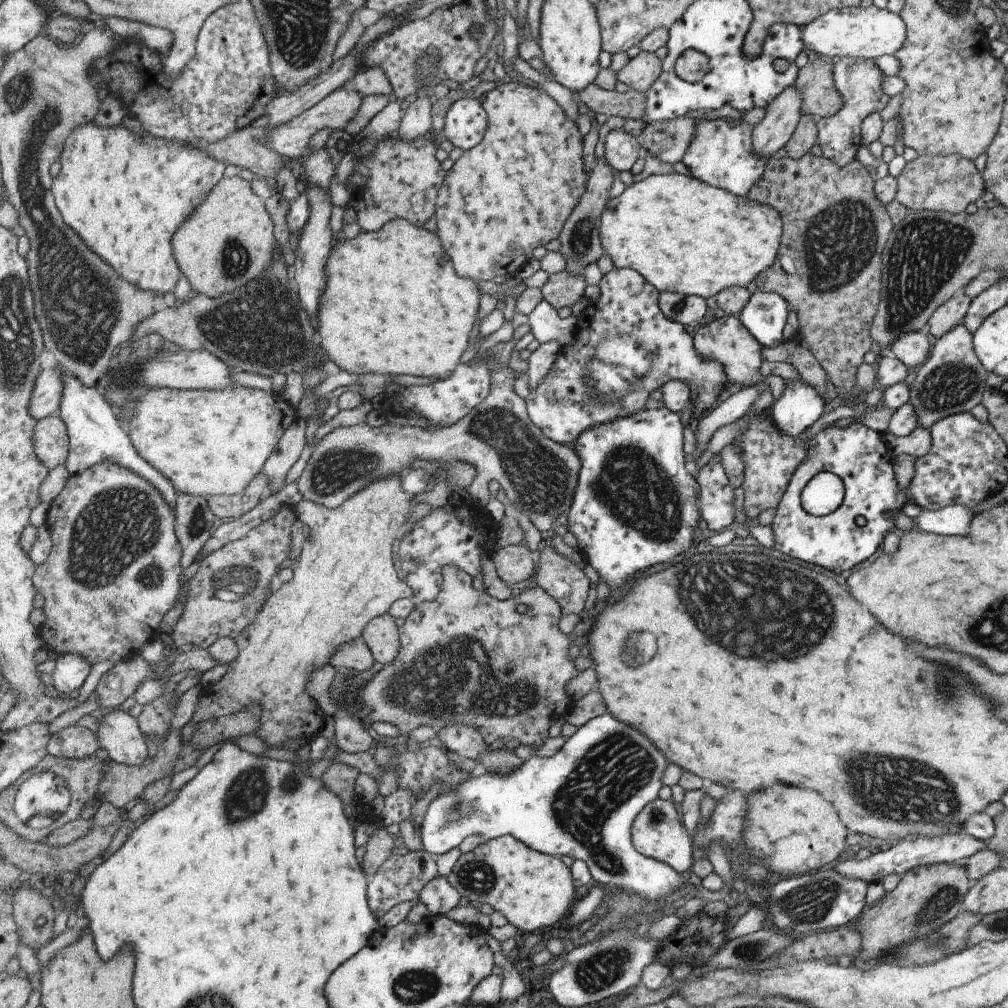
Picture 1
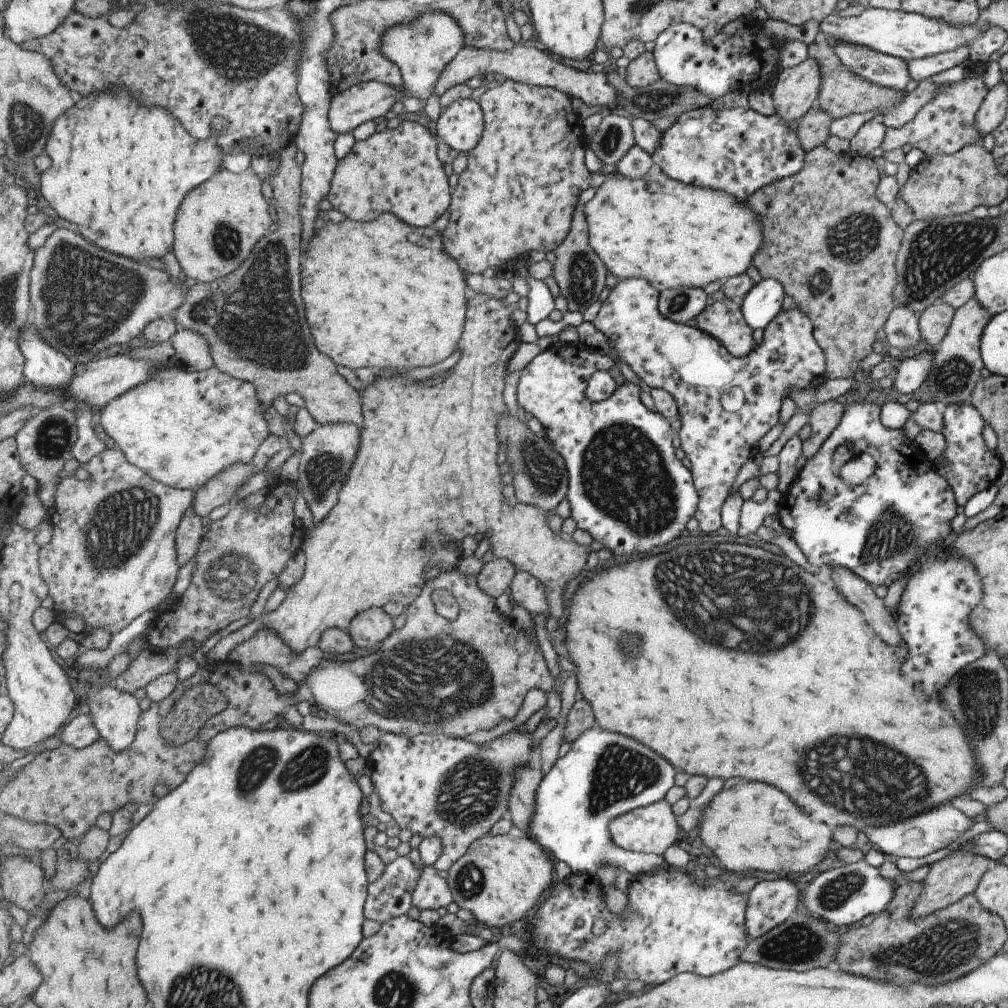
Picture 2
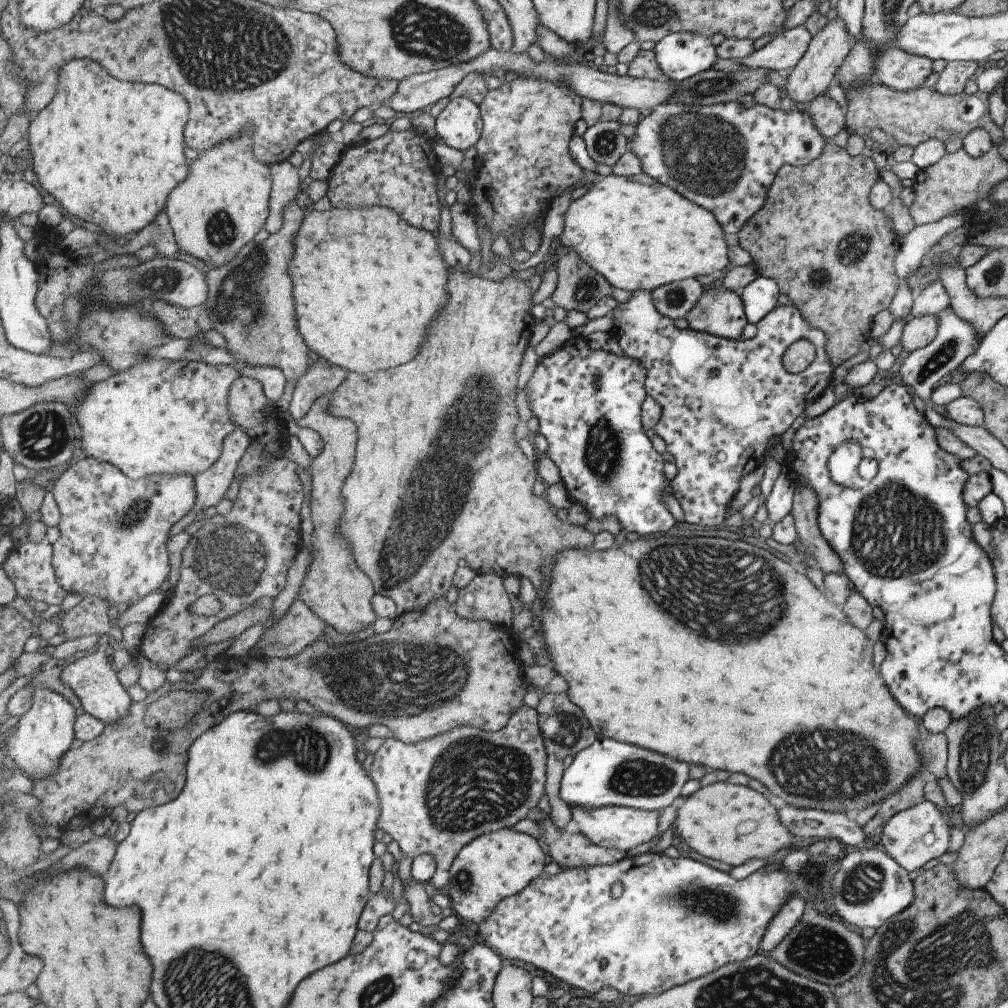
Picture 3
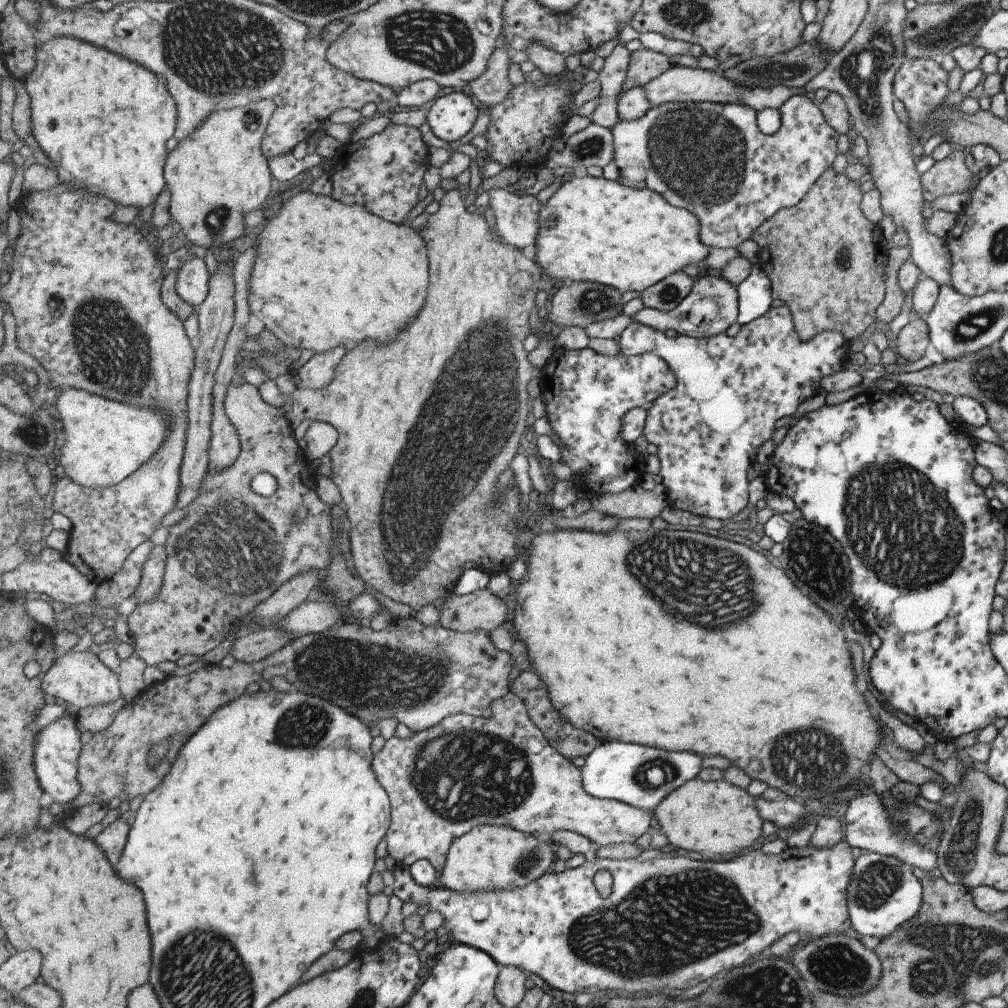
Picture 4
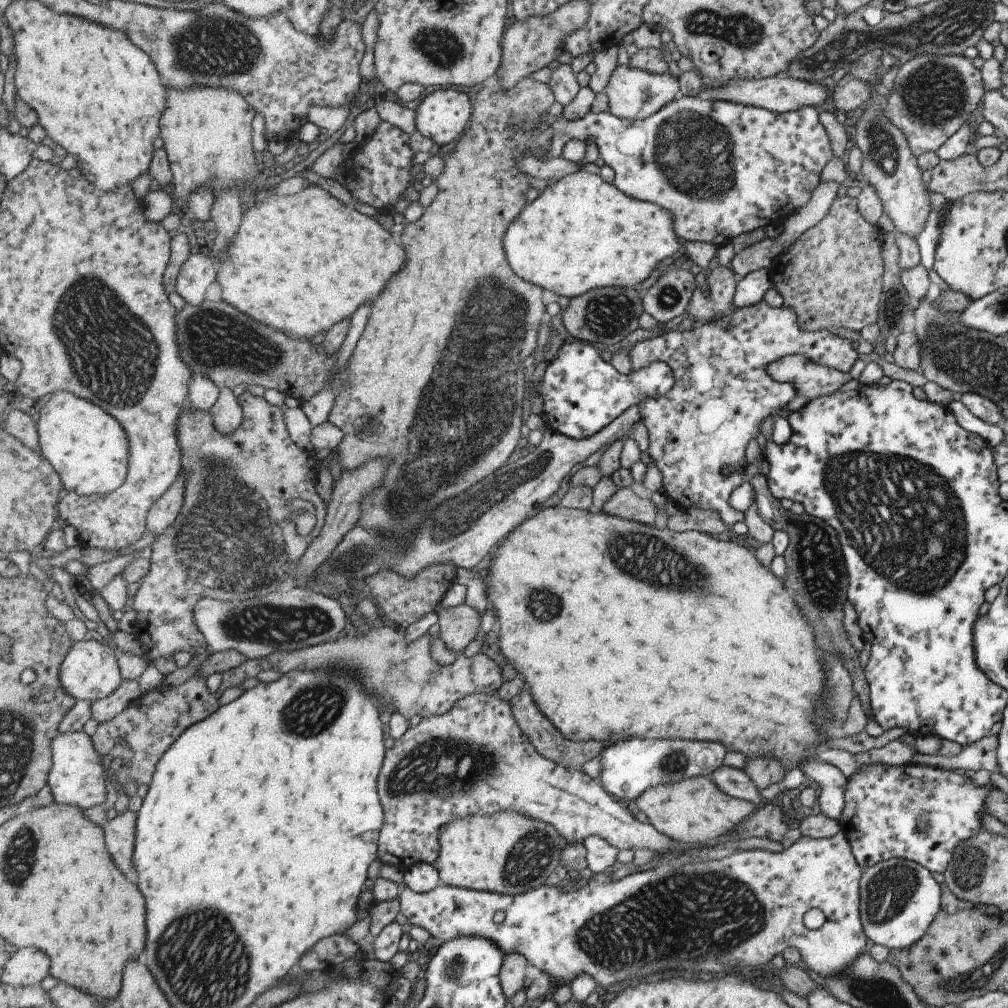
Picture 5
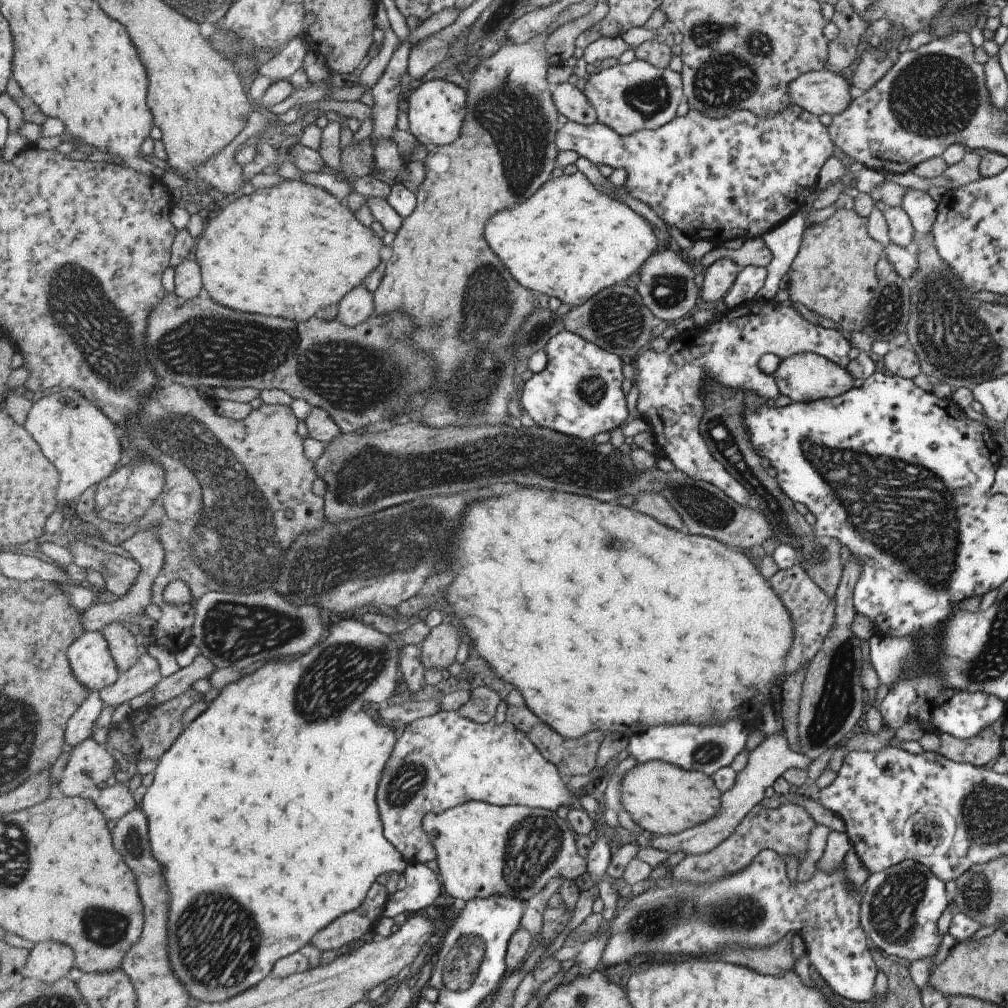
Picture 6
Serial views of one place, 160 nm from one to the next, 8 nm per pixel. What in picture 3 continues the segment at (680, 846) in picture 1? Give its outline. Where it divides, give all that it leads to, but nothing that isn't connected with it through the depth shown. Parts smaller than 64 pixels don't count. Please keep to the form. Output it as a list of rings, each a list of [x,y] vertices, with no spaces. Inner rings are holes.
[[[577,805],[571,812],[571,824],[573,832],[585,835],[596,845],[606,849],[617,849],[620,851],[637,848],[639,844],[651,840],[659,830],[659,814],[655,811],[646,811],[633,807],[622,807],[619,805],[590,809]]]

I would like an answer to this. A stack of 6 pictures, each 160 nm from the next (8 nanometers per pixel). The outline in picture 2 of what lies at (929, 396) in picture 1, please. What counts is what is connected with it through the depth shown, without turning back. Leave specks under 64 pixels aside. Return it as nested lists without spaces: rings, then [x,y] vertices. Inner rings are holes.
[[[974,296],[954,310],[943,340],[934,348],[934,359],[922,388],[923,399],[940,408],[953,403],[969,403],[971,390],[983,367],[979,354],[980,336],[991,317]]]

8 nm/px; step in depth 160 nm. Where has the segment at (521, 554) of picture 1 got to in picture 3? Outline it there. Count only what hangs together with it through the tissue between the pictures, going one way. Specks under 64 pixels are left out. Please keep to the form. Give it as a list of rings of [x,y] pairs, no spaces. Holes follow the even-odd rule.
[[[489,571],[473,578],[469,585],[458,591],[456,611],[462,619],[489,621],[511,628],[513,604],[507,594],[504,578]]]

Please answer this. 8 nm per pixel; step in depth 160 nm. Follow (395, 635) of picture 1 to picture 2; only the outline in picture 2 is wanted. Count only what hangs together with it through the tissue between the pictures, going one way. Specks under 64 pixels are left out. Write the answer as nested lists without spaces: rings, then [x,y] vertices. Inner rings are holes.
[[[373,607],[360,612],[348,626],[347,632],[359,648],[373,649],[372,646],[384,640],[396,629],[392,616],[384,607]]]

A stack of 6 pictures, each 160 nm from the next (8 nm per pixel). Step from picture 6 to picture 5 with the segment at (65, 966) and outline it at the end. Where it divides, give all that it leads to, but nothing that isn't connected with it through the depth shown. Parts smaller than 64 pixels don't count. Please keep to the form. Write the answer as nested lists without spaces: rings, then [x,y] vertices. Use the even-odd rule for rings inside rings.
[[[39,948],[19,949],[4,967],[2,983],[15,987],[37,986],[51,974],[51,958]]]

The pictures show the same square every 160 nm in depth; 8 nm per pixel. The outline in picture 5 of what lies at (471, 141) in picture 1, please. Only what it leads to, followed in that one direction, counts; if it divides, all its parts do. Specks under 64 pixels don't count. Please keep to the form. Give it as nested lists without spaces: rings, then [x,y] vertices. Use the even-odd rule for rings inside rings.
[[[454,87],[427,95],[417,112],[417,129],[437,145],[451,144],[466,132],[473,117],[471,98]]]

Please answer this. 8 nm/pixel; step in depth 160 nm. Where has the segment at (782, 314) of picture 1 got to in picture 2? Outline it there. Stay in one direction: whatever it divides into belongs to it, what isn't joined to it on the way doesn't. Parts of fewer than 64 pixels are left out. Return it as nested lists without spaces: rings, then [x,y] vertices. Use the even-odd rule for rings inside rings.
[[[761,278],[739,302],[744,321],[755,330],[765,325],[781,309],[796,307],[791,296],[787,296],[781,283],[771,278]]]

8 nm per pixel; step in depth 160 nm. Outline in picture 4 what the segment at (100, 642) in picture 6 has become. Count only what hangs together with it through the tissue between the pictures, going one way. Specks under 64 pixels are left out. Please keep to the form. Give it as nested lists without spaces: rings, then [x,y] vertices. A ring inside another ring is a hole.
[[[69,651],[56,660],[56,663],[45,675],[42,687],[46,693],[54,697],[62,698],[75,708],[85,708],[110,702],[121,698],[120,676],[107,668],[96,652]]]

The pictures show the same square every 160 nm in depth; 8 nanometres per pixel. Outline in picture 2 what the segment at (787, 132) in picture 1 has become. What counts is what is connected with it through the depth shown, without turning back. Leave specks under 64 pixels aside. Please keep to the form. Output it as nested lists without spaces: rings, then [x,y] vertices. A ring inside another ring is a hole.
[[[808,56],[803,62],[783,69],[777,75],[773,92],[769,92],[774,102],[773,113],[788,124],[801,118],[816,104],[820,68],[818,62]]]

